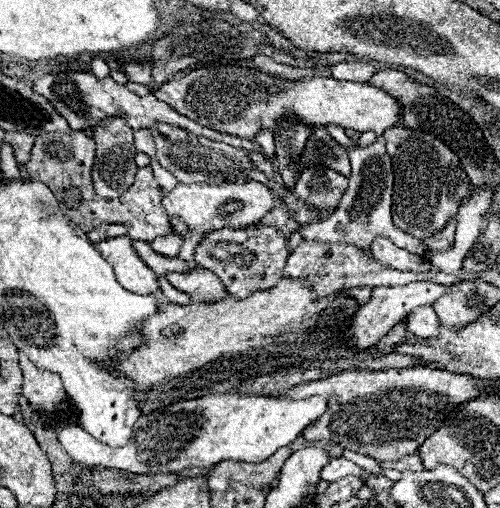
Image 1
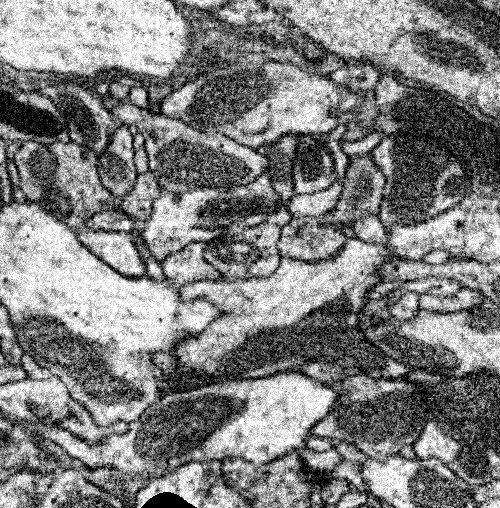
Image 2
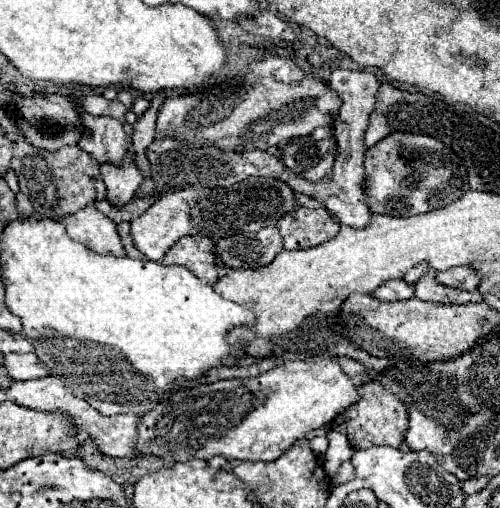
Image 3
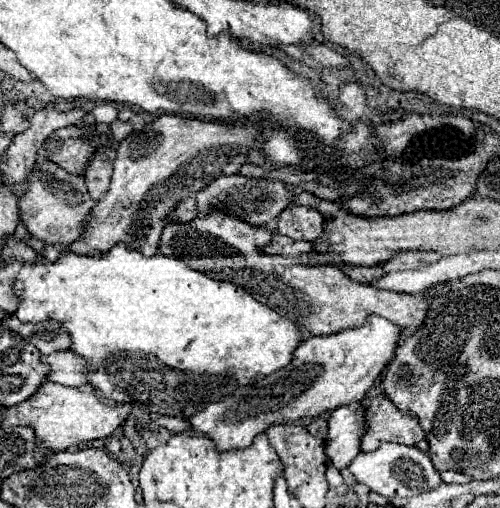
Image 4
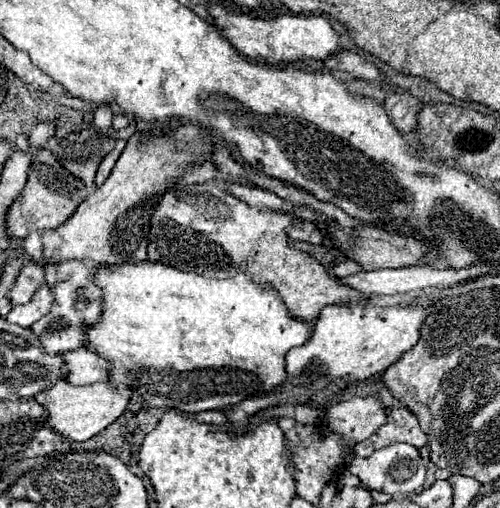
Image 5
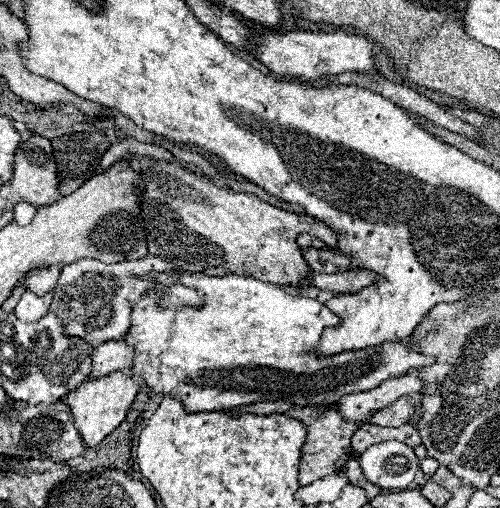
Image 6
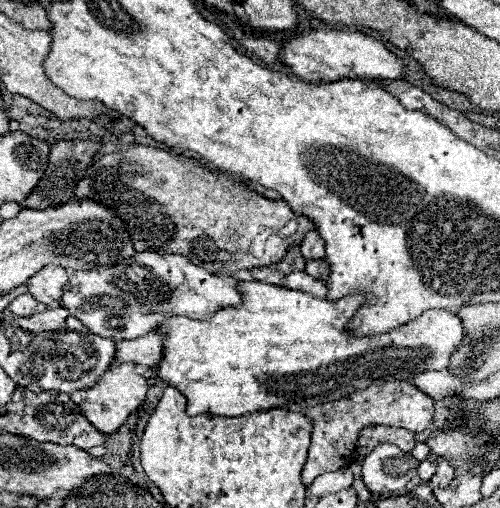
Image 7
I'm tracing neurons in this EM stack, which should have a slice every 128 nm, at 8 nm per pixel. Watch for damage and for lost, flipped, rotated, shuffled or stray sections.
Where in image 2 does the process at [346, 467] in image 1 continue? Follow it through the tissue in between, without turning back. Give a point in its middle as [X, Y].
[259, 420]

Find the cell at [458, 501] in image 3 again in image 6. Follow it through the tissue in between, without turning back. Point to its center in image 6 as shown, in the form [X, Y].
[392, 464]

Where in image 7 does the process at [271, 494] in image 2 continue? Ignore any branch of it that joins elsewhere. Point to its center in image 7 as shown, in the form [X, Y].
[336, 426]

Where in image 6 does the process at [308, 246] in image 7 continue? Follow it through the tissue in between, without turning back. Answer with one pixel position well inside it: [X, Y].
[305, 241]

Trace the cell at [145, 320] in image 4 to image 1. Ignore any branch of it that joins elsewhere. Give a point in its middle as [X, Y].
[57, 299]

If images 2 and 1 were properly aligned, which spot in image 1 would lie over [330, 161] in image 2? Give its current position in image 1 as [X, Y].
[336, 164]

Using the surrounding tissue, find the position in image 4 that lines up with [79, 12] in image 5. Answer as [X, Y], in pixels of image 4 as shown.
[74, 15]

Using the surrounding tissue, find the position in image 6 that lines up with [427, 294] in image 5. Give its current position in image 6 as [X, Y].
[418, 291]

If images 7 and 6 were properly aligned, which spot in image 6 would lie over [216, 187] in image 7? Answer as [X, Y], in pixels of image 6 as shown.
[217, 190]

